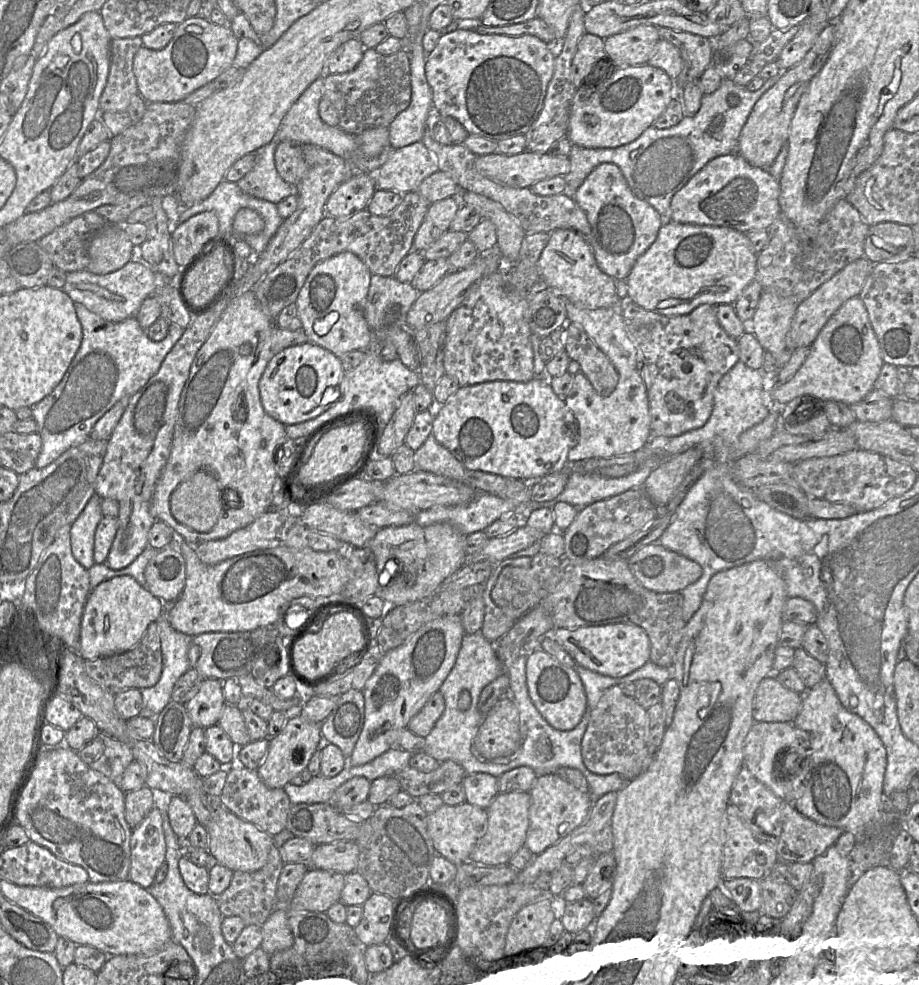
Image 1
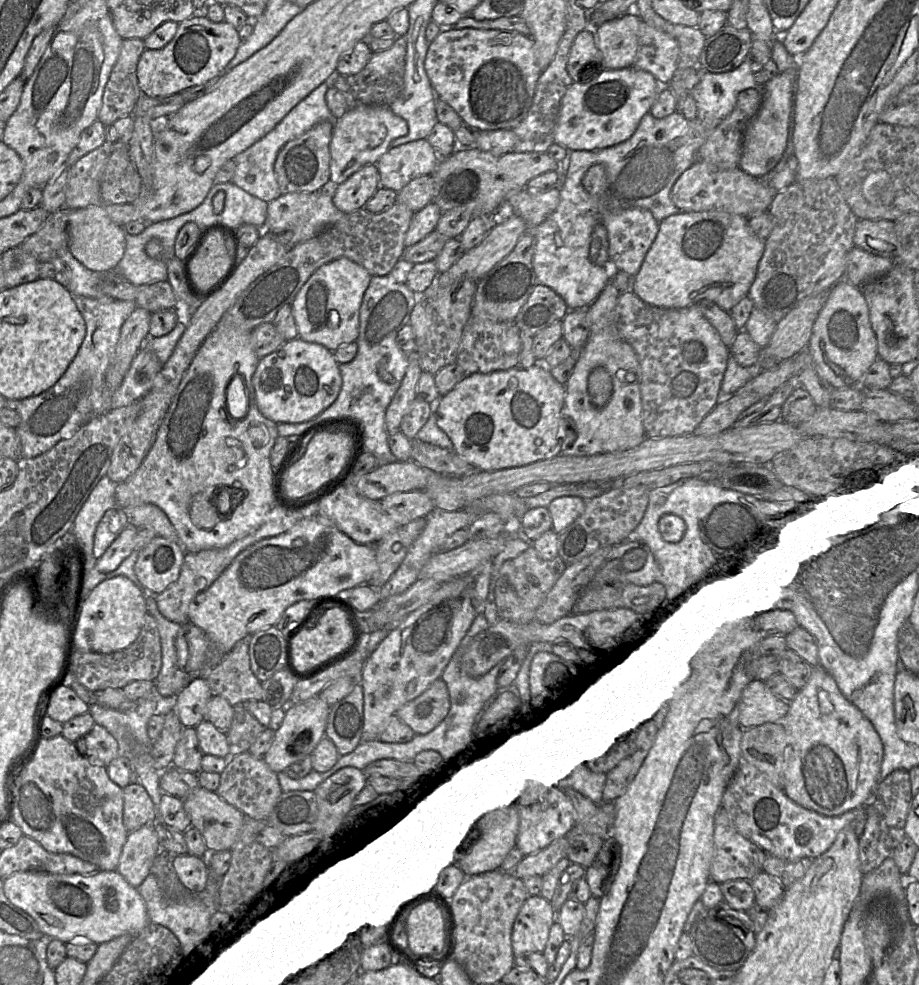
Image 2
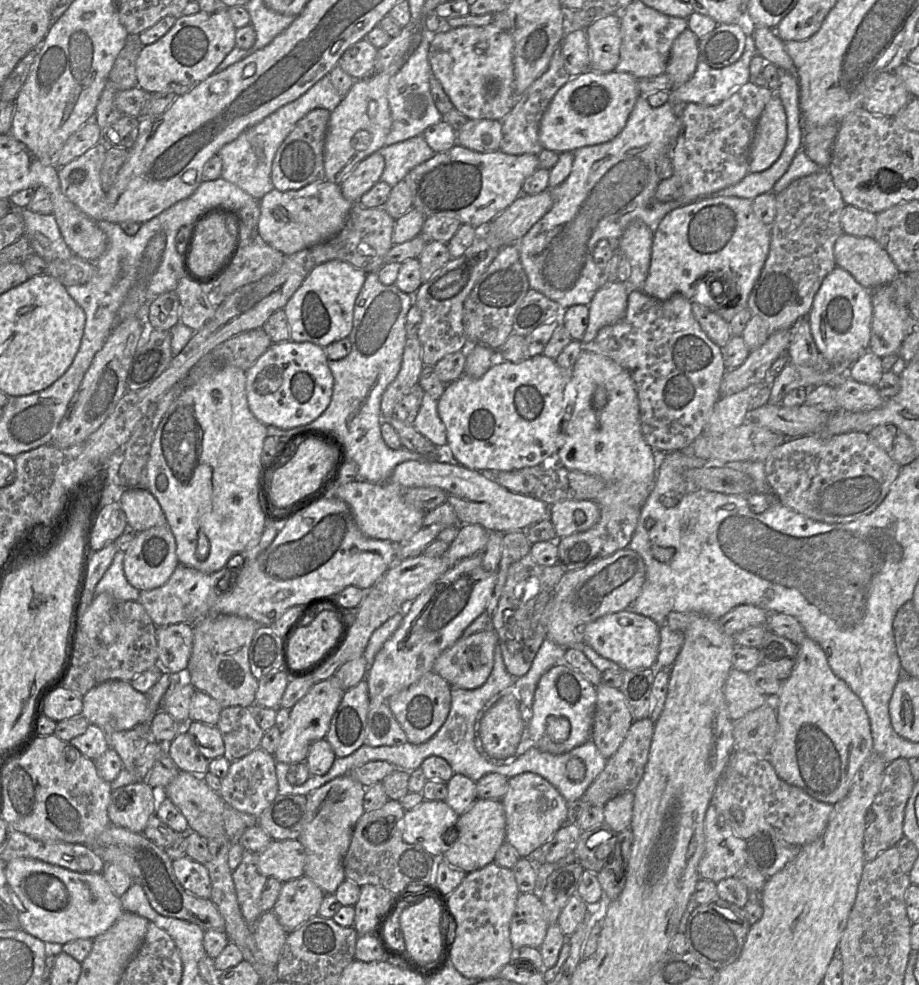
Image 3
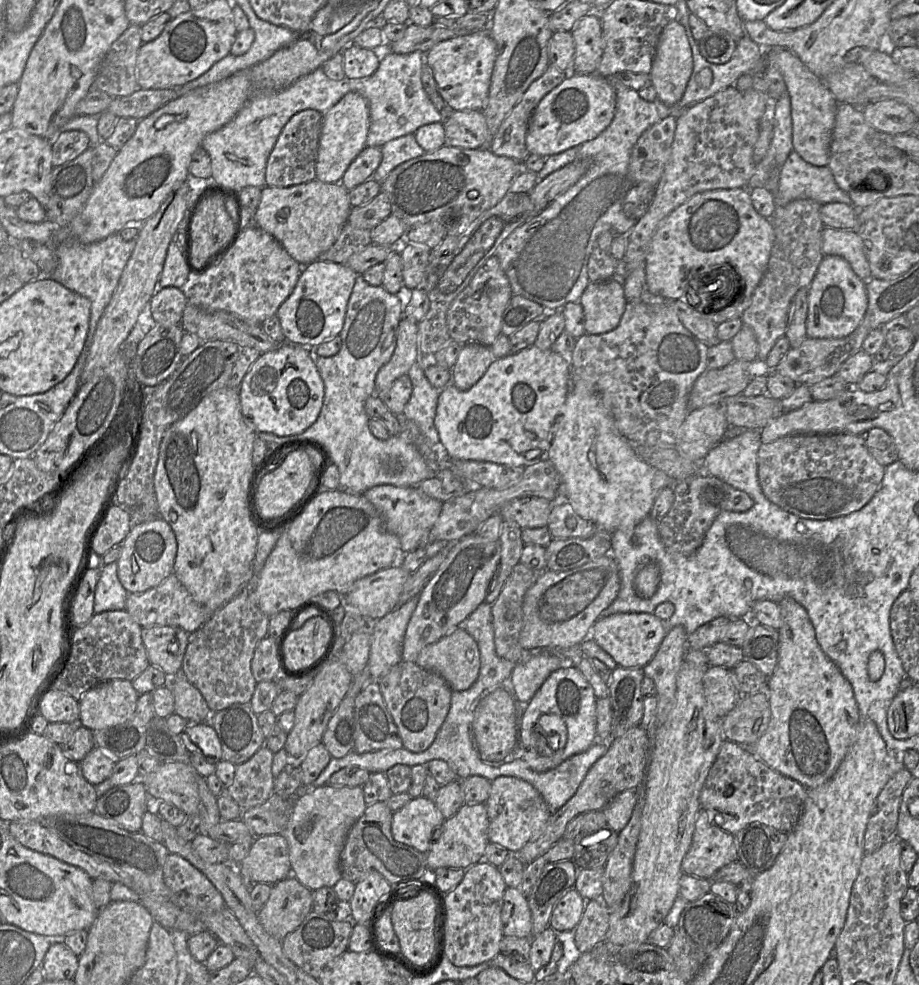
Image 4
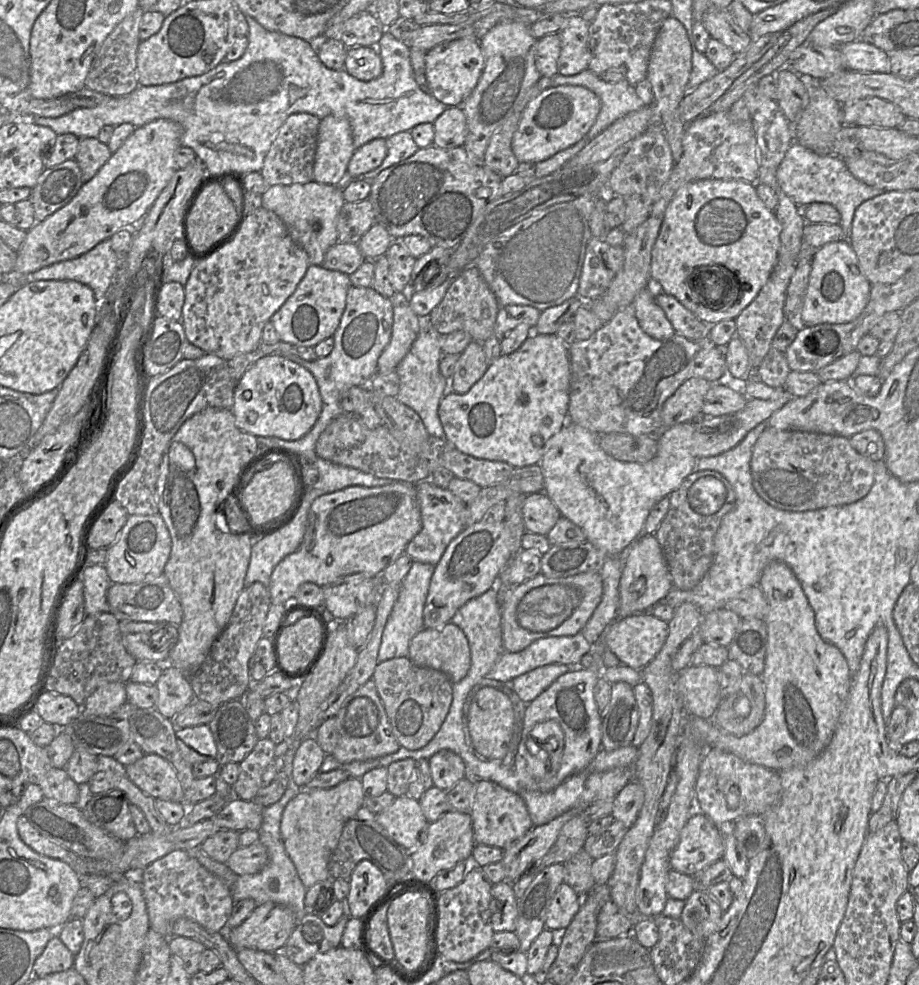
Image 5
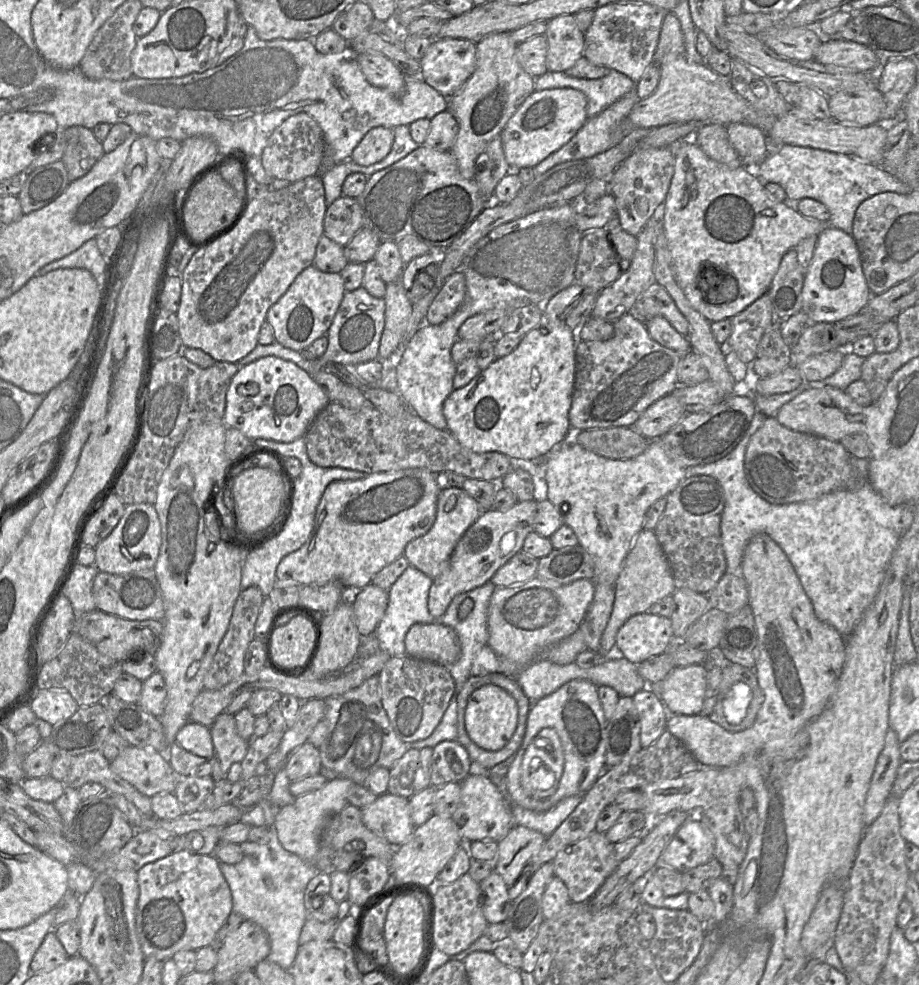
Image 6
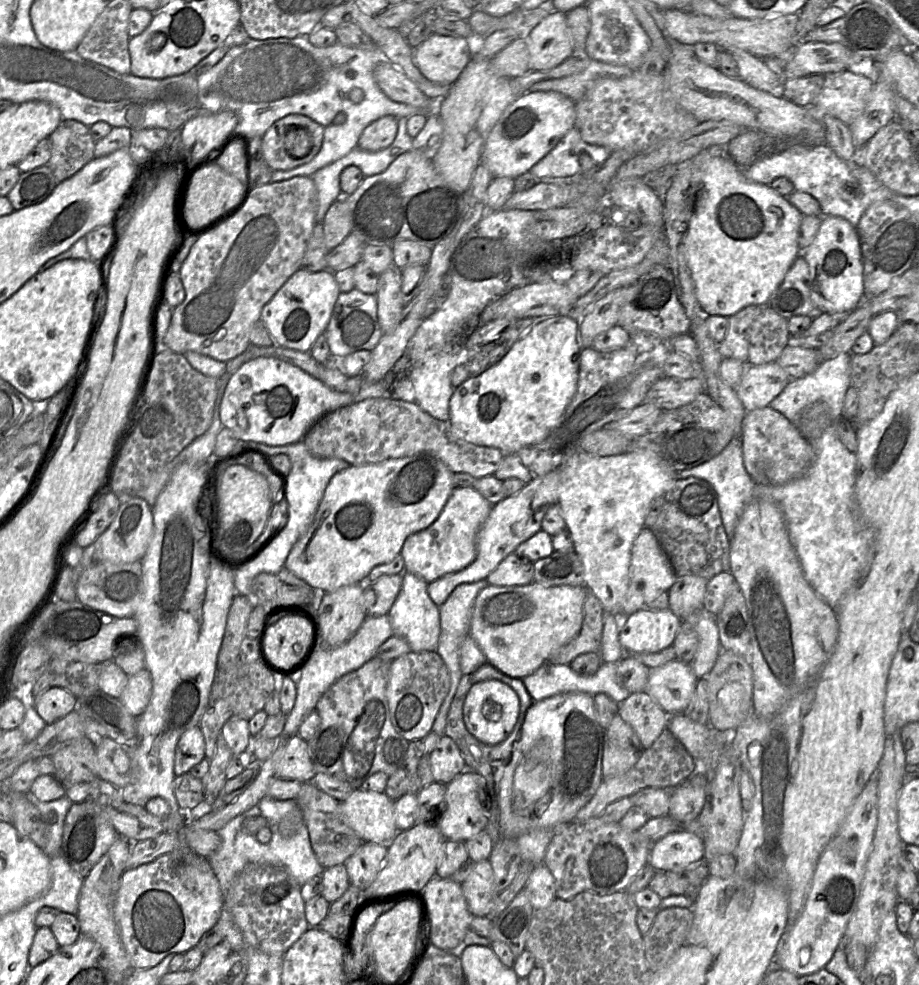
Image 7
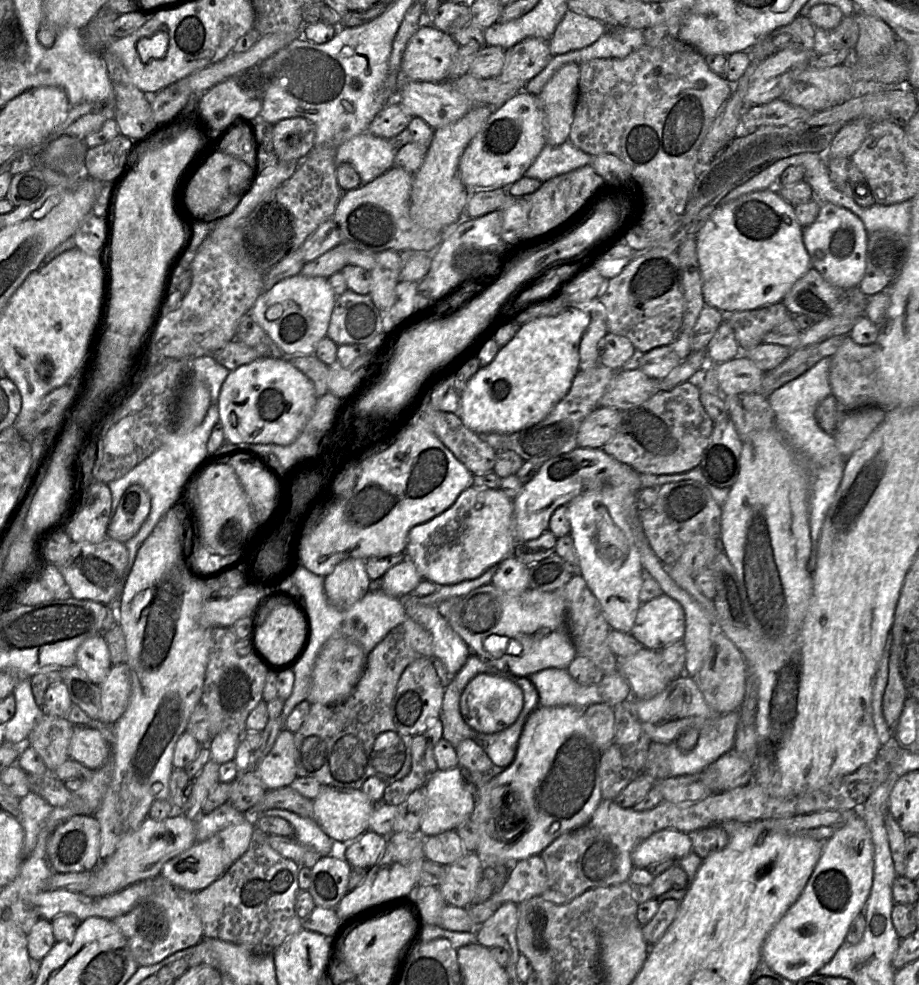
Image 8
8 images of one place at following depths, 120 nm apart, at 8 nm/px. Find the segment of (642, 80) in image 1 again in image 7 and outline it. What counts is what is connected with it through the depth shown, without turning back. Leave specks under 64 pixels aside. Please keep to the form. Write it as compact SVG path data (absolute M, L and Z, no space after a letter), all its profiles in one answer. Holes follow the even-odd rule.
M526 92L512 102L490 131L481 163L493 178L512 179L528 172L575 127L576 103L559 92Z

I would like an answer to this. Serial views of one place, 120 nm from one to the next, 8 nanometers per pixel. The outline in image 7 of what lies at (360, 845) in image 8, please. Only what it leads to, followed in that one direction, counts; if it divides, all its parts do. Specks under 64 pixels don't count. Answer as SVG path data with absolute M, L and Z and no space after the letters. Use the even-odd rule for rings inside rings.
M364 842L345 862L350 884L361 891L377 877L388 853L388 844Z

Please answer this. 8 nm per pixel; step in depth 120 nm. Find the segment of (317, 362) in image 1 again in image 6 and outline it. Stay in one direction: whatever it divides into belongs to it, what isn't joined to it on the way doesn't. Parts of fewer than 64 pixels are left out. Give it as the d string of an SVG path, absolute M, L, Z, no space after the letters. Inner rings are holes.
M266 356L241 366L232 378L226 393L223 422L227 427L238 429L250 440L262 438L292 442L304 436L318 413L329 403L331 402L323 389L299 366L275 356Z

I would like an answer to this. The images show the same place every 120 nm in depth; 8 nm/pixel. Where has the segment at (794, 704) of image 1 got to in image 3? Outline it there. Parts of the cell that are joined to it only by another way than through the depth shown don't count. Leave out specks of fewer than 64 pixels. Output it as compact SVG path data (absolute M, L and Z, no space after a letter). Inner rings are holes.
M732 668L727 677L724 695L733 721L764 705L769 698L753 685L750 674Z

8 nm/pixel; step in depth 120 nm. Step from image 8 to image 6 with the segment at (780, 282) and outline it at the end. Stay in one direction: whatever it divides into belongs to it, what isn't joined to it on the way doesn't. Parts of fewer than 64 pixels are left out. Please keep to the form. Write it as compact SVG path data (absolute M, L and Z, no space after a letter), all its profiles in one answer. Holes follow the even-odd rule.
M690 137L690 139L687 141L675 141L671 143L668 148L671 150L674 156L675 170L670 183L670 188L664 201L662 225L671 253L677 283L691 306L701 315L703 315L708 321L715 322L724 319L731 319L746 309L763 294L768 292L773 277L779 268L781 259L788 250L796 248L796 246L803 239L809 236L818 236L829 225L827 222L805 218L800 212L797 211L795 203L788 201L788 199L786 199L784 202L774 201L765 189L764 182L756 175L750 174L745 167L731 169L728 166L711 159L694 143L692 137ZM714 271L717 271L722 276L722 282L715 287L715 291L707 294L707 275Z

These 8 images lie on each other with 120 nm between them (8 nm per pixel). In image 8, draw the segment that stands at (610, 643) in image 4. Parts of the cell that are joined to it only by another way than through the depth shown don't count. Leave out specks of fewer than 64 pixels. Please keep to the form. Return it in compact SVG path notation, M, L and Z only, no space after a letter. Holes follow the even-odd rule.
M664 593L638 609L630 634L649 650L662 650L682 641L685 614L681 605Z

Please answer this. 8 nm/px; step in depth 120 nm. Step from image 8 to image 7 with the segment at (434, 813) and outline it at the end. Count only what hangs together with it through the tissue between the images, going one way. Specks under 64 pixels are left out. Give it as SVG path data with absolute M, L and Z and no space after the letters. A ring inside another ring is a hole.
M466 769L446 785L443 812L435 823L447 840L467 841L486 829L487 814L479 800L484 778Z

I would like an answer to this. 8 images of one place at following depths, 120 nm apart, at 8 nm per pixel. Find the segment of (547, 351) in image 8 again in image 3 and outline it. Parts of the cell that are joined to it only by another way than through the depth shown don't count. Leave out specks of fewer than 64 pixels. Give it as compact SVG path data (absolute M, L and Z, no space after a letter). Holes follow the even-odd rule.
M544 354L526 358L519 363L502 361L494 365L480 378L474 379L463 374L457 380L447 384L443 394L437 399L438 415L446 428L447 445L451 450L451 460L469 469L477 470L486 474L493 474L496 471L521 470L527 467L540 466L546 459L553 459L559 449L559 436L561 435L561 423L566 414L563 410L565 388L571 381L572 369L563 369L556 361Z

